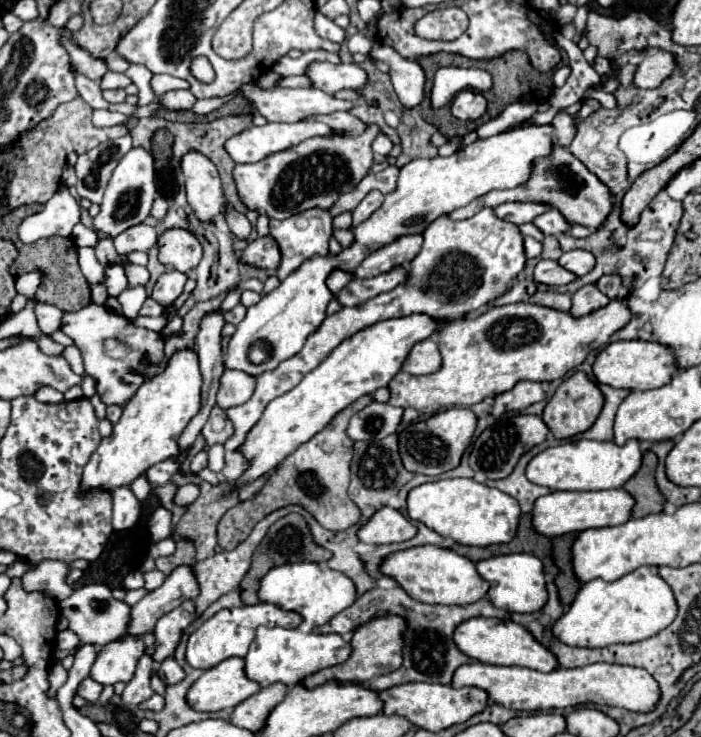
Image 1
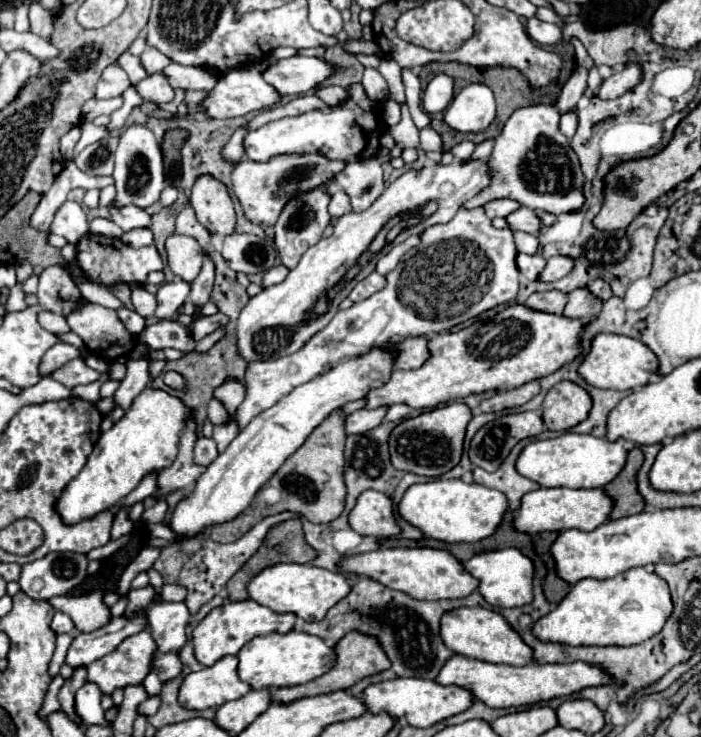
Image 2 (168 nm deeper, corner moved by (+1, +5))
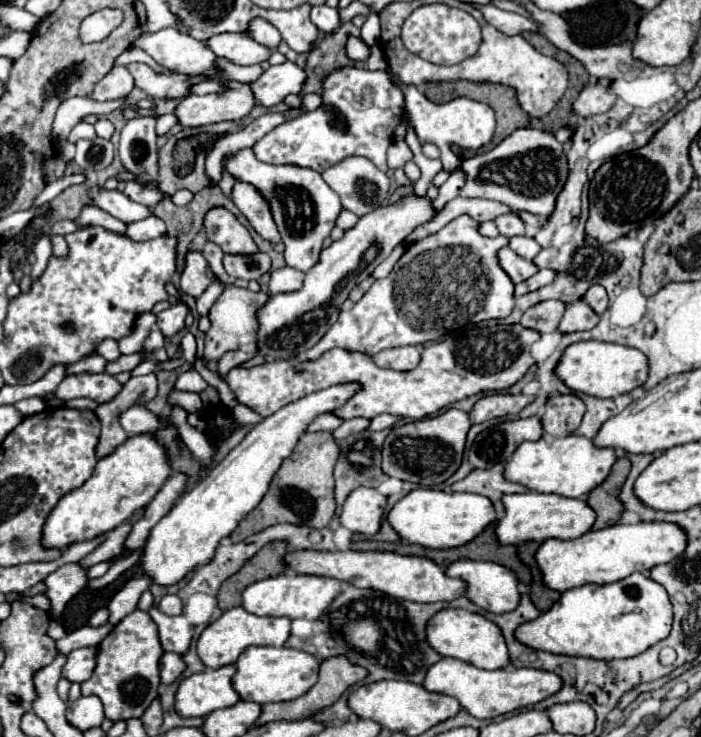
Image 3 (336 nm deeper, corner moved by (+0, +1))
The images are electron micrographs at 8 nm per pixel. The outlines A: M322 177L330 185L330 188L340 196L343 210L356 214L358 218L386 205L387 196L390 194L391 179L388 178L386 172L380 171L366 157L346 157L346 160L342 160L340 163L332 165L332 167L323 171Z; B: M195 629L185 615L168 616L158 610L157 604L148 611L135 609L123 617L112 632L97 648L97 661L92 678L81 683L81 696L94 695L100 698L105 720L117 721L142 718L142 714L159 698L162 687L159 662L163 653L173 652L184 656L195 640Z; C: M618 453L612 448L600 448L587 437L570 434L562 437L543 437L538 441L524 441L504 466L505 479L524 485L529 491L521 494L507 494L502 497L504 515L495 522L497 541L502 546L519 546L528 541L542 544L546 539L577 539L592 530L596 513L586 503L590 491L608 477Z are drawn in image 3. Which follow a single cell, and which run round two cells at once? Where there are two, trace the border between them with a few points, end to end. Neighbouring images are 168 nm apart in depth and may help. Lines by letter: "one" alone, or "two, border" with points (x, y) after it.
A: one
B: two, border (148, 612), (156, 627), (157, 637), (164, 652)
C: two, border (529, 490), (557, 494), (585, 499)

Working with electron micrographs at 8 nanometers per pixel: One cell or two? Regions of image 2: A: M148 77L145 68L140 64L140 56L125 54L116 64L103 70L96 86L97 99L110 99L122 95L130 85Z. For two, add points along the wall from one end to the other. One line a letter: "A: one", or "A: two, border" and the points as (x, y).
A: two, border (115, 64), (124, 71), (132, 84)

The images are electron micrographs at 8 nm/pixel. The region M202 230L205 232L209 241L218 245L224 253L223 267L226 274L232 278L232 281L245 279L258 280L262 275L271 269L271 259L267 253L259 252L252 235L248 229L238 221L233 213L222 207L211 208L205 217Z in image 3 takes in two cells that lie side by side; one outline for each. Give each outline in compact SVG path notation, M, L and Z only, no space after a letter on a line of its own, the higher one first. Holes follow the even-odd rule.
M216 207L208 210L202 230L224 254L248 256L259 252L248 229L228 209Z
M258 252L251 255L224 254L223 267L232 281L245 279L258 280L271 269L271 259L267 253Z

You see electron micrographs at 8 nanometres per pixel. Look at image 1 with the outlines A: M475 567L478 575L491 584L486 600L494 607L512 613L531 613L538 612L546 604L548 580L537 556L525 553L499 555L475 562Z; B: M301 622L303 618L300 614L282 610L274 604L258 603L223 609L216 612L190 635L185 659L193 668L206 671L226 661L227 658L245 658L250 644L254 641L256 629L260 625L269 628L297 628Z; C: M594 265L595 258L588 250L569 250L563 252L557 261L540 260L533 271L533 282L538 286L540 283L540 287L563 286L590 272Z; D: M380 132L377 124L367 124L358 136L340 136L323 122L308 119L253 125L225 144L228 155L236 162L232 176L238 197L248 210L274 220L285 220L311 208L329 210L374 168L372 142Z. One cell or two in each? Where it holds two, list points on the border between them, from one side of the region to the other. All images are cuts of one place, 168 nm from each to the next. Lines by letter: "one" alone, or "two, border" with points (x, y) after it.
A: one
B: one
C: two, border (557, 260), (559, 265), (572, 272), (576, 277)
D: two, border (335, 134), (310, 137), (292, 145), (288, 149), (270, 153), (259, 161), (236, 163)

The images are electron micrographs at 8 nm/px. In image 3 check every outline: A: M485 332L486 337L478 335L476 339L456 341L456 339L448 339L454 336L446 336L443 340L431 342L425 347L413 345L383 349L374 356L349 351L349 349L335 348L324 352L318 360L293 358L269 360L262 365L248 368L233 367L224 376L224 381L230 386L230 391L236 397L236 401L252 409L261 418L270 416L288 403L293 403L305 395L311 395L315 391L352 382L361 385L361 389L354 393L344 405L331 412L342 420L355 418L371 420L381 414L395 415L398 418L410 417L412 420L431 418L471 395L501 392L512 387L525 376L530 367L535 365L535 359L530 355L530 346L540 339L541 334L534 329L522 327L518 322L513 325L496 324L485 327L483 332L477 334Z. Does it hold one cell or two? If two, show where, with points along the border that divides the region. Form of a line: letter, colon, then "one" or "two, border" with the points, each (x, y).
A: two, border (422, 347), (419, 361), (410, 370), (380, 367), (371, 359), (372, 356)

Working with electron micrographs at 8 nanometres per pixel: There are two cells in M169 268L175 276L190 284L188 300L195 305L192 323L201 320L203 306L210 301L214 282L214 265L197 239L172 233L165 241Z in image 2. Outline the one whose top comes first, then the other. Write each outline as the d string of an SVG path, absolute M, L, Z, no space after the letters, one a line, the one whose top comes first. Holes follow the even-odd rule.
M174 232L165 241L165 251L171 271L191 284L200 273L206 256L197 239Z
M205 256L200 273L197 274L195 280L190 284L188 300L191 300L191 303L195 305L192 323L202 319L201 311L203 306L210 301L209 297L213 289L214 275L213 262L208 256Z

